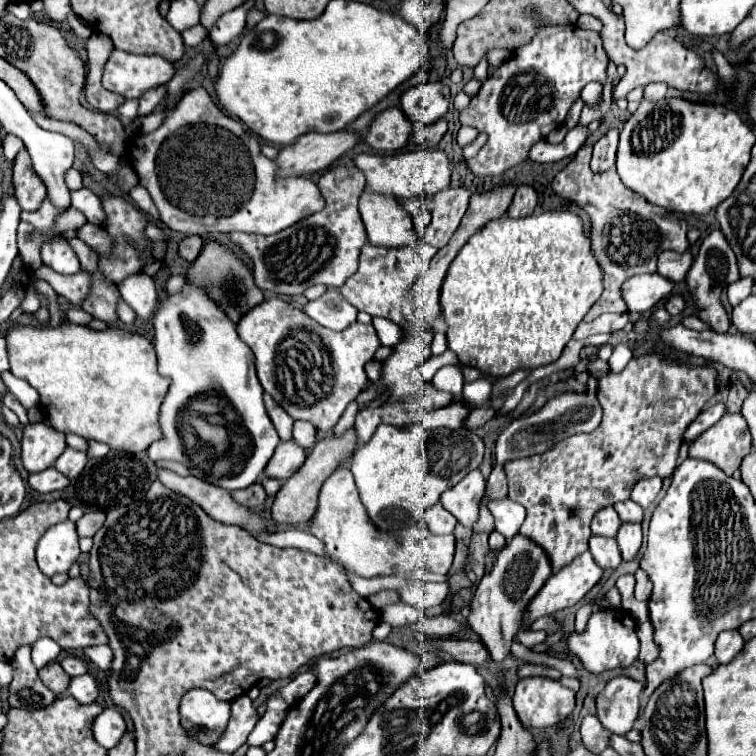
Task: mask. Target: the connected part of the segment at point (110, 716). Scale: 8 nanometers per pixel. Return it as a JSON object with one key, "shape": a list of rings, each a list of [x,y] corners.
{"shape":[[[115,706],[105,708],[93,722],[93,738],[105,750],[111,750],[113,746],[117,746],[125,736],[125,732],[127,732],[127,724],[123,720],[123,714]]]}

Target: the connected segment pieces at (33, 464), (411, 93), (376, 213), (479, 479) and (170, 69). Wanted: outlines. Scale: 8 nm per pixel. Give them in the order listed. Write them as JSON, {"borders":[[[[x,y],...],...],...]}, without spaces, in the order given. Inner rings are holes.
{"borders":[[[[45,422],[27,424],[21,440],[21,460],[27,472],[43,472],[55,464],[55,460],[67,448],[65,434],[55,432]]],[[[425,82],[401,94],[401,110],[419,124],[431,124],[449,110],[451,88],[443,82]]],[[[365,190],[359,198],[359,212],[367,230],[367,240],[373,246],[403,248],[417,240],[413,218],[395,198]]],[[[479,470],[469,472],[455,488],[443,492],[441,504],[457,518],[465,528],[473,528],[479,520],[479,506],[485,494],[485,480]]],[[[113,50],[103,68],[103,86],[125,98],[141,98],[147,90],[163,86],[175,74],[175,64],[163,56],[137,56]]]]}

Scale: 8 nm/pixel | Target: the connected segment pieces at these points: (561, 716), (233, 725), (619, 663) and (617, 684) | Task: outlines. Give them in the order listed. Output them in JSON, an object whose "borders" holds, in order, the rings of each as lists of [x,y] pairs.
{"borders":[[[[523,678],[515,686],[513,708],[525,728],[547,728],[565,720],[575,708],[575,692],[551,678]]],[[[241,696],[239,700],[233,700],[229,724],[227,724],[225,732],[221,734],[221,738],[213,744],[213,748],[219,752],[233,754],[247,740],[247,736],[251,734],[257,720],[259,720],[259,716],[257,716],[257,710],[251,706],[249,696]]],[[[597,608],[589,622],[585,632],[569,632],[567,634],[567,652],[577,656],[583,668],[591,674],[601,674],[605,670],[615,670],[615,668],[627,668],[637,660],[639,654],[639,638],[635,634],[635,620],[619,608]]],[[[617,676],[607,682],[597,694],[597,718],[613,734],[627,734],[639,714],[639,694],[643,684],[627,676]]]]}

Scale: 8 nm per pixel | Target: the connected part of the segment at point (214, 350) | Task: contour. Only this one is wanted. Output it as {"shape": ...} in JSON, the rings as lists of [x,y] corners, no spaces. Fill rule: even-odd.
{"shape":[[[185,286],[185,290],[181,290],[179,294],[167,296],[167,298],[161,302],[161,306],[157,308],[155,316],[153,316],[153,326],[155,326],[155,350],[157,350],[159,374],[171,378],[171,386],[169,386],[169,392],[167,392],[163,404],[161,404],[161,412],[159,412],[159,426],[161,426],[161,434],[163,434],[163,438],[157,440],[157,442],[153,442],[153,444],[149,446],[149,458],[151,458],[153,462],[157,462],[157,460],[175,460],[175,462],[181,462],[181,464],[185,464],[185,466],[189,468],[189,472],[191,472],[193,476],[197,476],[197,478],[201,478],[201,480],[213,484],[213,486],[225,488],[225,490],[239,490],[239,488],[247,488],[247,486],[251,486],[253,482],[259,480],[259,476],[263,474],[263,468],[267,466],[269,458],[273,456],[273,452],[275,452],[275,448],[277,448],[277,444],[279,444],[279,436],[277,436],[277,432],[275,432],[275,428],[273,428],[273,424],[271,424],[271,420],[269,420],[269,416],[267,416],[267,412],[265,412],[265,406],[263,406],[263,388],[261,388],[261,384],[259,384],[259,380],[257,380],[255,356],[253,356],[251,348],[239,340],[239,336],[237,336],[237,332],[235,332],[235,324],[231,324],[231,320],[227,320],[227,314],[225,314],[225,312],[223,312],[213,300],[207,300],[207,294],[203,294],[201,288],[189,288],[189,286]],[[191,326],[197,326],[197,334],[193,334],[193,336],[189,336],[189,328],[191,328]],[[211,388],[213,388],[213,390],[219,390],[219,392],[231,402],[231,406],[235,408],[239,420],[233,420],[233,428],[229,428],[229,446],[227,446],[227,450],[225,450],[225,452],[213,452],[213,456],[209,456],[209,452],[207,452],[207,458],[205,458],[201,464],[197,464],[197,462],[193,462],[191,454],[185,452],[183,440],[181,440],[181,436],[179,436],[179,432],[177,432],[177,414],[179,414],[179,410],[187,404],[187,400],[189,400],[191,396],[195,396],[195,394],[203,394],[203,392],[207,392],[207,390],[211,390]]]}

